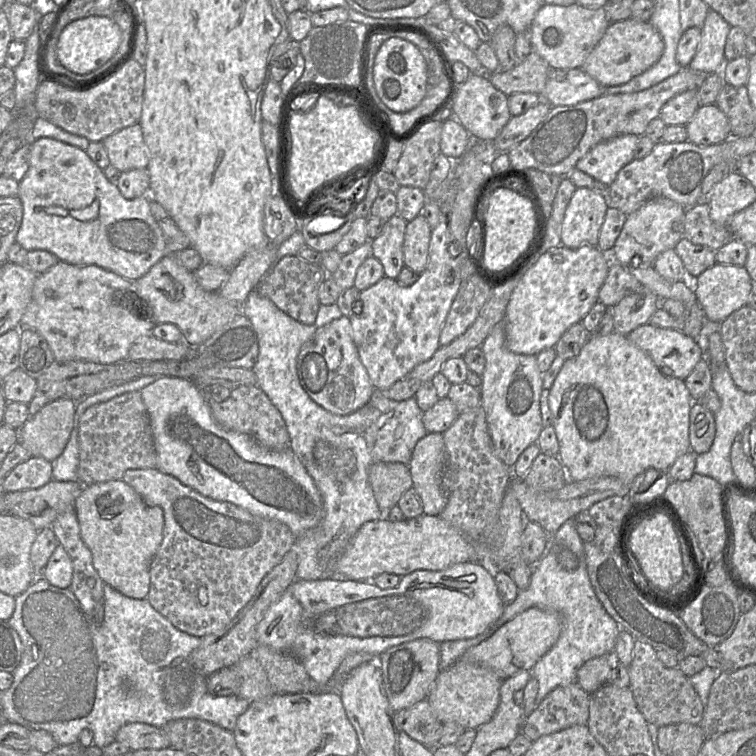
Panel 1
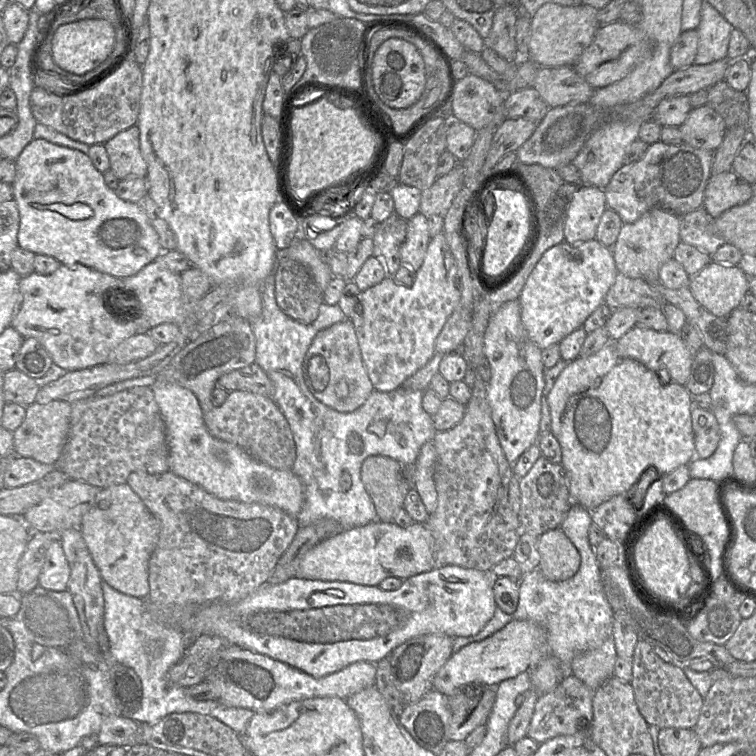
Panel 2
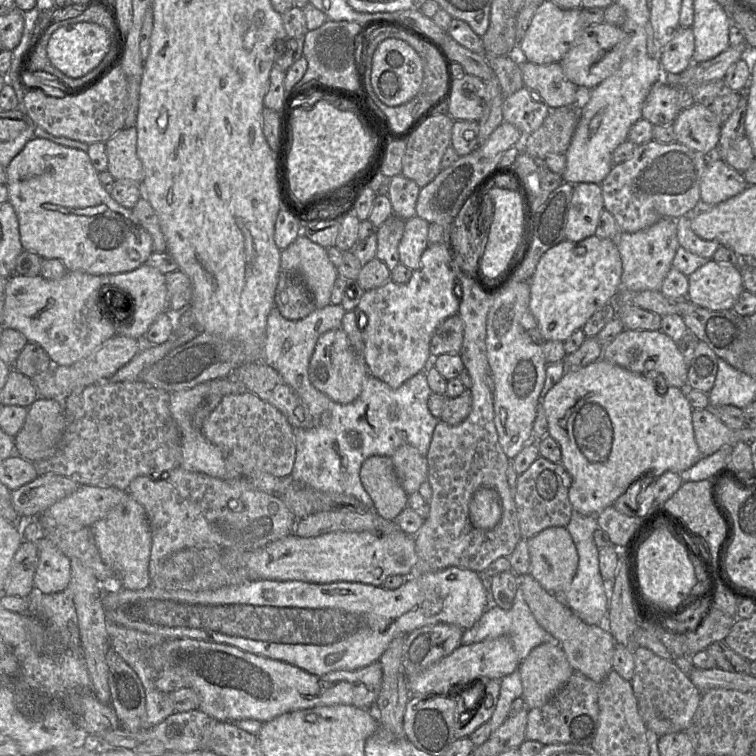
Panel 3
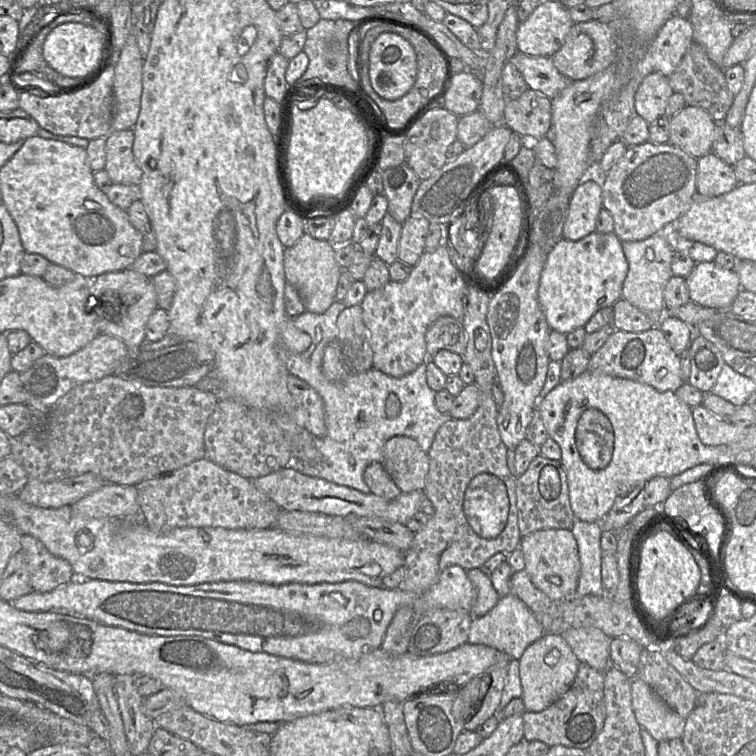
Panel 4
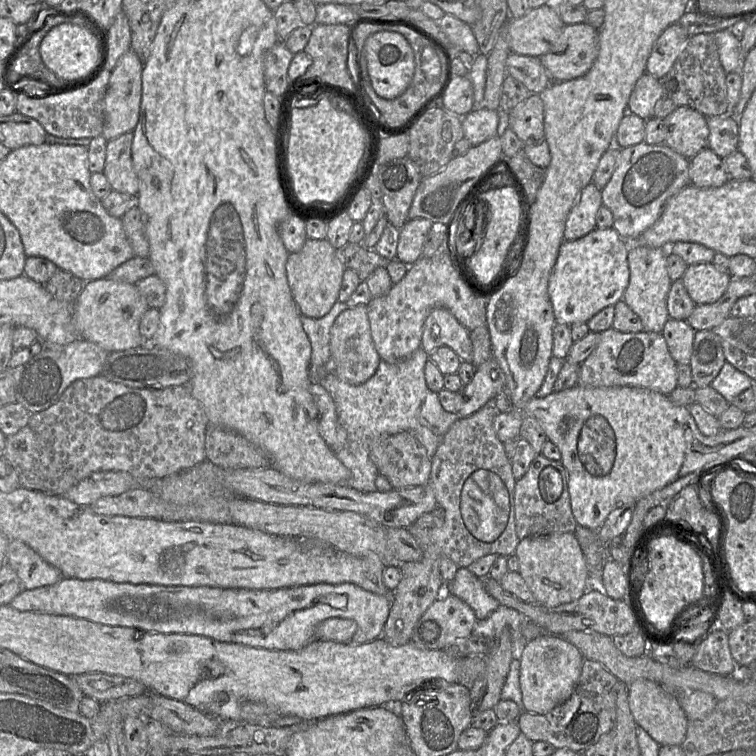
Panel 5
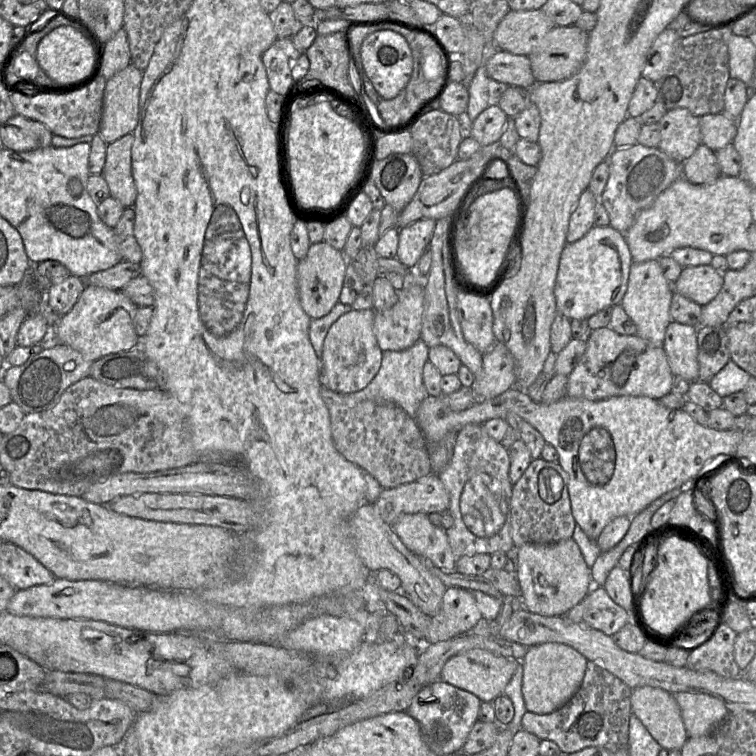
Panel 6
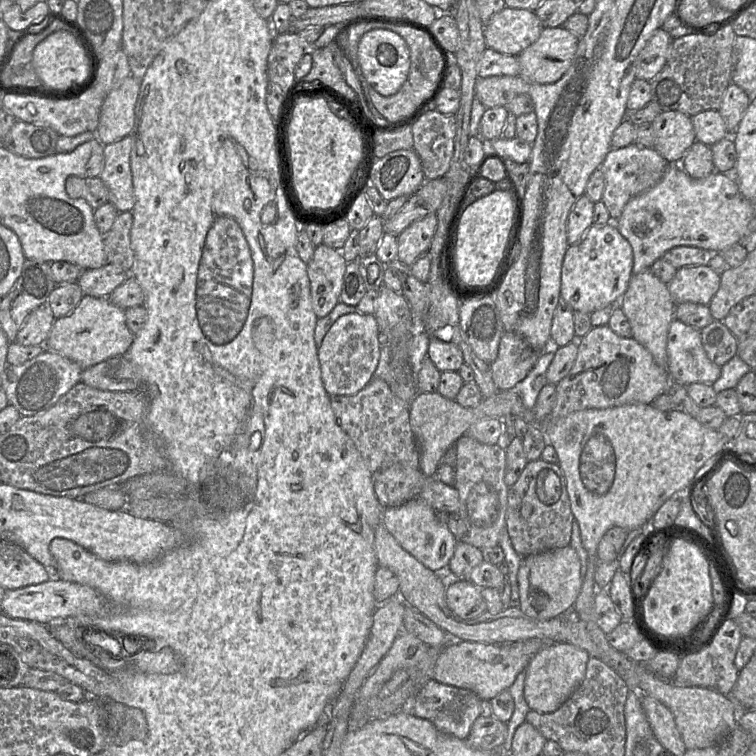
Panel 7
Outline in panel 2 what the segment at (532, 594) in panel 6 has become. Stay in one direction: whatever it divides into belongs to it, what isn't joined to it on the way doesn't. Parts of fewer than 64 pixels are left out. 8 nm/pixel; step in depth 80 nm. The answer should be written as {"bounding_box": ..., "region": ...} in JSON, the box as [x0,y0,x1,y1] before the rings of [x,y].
{"bounding_box":[538,528,581,582],"region":[[[556,528],[538,537],[540,554],[539,570],[550,581],[559,582],[572,578],[579,570],[581,557],[566,534]]]}

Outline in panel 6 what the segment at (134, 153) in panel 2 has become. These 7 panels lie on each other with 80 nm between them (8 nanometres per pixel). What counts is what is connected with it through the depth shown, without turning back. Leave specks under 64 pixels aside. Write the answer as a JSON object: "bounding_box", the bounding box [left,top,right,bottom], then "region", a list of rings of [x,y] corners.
{"bounding_box":[102,133,137,208],"region":[[[128,133],[107,144],[106,160],[102,171],[102,176],[110,190],[110,196],[124,208],[133,207],[137,197],[137,188],[131,166],[133,141],[133,134]]]}

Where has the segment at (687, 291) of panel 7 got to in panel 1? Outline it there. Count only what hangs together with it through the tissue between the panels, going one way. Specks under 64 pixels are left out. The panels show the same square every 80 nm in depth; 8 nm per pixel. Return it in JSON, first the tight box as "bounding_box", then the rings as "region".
{"bounding_box":[692,263,755,323],"region":[[[715,263],[692,281],[706,322],[721,323],[747,305],[755,284],[744,266]]]}

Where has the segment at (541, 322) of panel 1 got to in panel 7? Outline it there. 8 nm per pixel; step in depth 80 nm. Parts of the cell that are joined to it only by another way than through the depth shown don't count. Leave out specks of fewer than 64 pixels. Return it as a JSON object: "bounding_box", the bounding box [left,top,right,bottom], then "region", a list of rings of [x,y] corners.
{"bounding_box":[560,222,633,314],"region":[[[613,222],[594,225],[581,241],[569,245],[561,270],[560,297],[574,311],[591,314],[608,305],[618,305],[633,276],[633,249]]]}

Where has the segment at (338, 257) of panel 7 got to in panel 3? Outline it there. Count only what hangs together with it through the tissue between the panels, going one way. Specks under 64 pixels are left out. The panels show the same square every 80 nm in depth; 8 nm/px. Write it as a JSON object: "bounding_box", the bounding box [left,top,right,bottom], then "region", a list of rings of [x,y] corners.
{"bounding_box":[281,234,337,308],"region":[[[300,234],[281,251],[281,272],[298,275],[308,288],[316,308],[330,304],[337,268],[330,261],[326,248]]]}

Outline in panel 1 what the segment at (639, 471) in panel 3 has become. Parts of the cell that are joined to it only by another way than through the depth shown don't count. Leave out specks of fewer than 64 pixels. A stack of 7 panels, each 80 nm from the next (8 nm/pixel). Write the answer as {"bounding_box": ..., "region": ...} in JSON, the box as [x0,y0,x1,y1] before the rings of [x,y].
{"bounding_box":[548,331,694,483],"region":[[[615,331],[604,336],[590,334],[580,353],[564,361],[548,399],[559,444],[558,458],[569,480],[612,476],[632,483],[647,469],[667,472],[678,457],[691,451],[689,416],[694,400],[685,381],[663,375],[648,354]]]}

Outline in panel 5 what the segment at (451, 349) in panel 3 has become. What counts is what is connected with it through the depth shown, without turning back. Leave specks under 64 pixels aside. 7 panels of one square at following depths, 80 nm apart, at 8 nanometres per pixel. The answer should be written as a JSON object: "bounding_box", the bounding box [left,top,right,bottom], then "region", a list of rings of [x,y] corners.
{"bounding_box":[421,307,473,363],"region":[[[438,307],[426,318],[421,347],[430,355],[441,346],[452,349],[462,361],[472,363],[473,345],[469,331],[448,309]]]}

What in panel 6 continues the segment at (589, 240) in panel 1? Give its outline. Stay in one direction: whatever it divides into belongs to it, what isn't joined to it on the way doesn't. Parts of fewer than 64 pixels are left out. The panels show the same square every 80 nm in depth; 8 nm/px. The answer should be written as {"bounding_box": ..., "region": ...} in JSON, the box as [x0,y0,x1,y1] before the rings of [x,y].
{"bounding_box":[566,189,599,243],"region":[[[586,189],[576,203],[569,220],[569,227],[566,236],[567,243],[578,241],[594,225],[595,208],[599,202],[589,189]]]}

